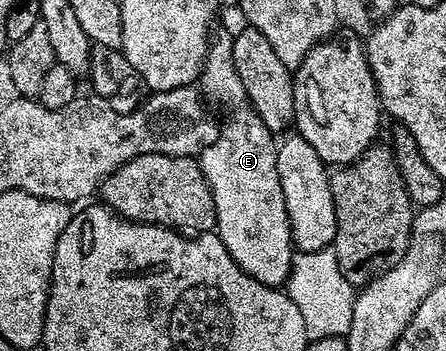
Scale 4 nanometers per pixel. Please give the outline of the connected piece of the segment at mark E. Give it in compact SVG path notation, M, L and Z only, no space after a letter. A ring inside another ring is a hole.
M230 33L217 34L210 39L207 59L203 62L203 70L199 74L197 86L208 103L216 102L219 106L228 106L235 111L227 119L222 119L219 141L203 149L197 161L213 192L213 204L217 212L215 230L219 239L225 244L229 256L246 274L253 276L253 280L266 286L279 288L286 283L287 277L291 274L293 243L289 212L285 208L285 192L281 192L281 180L277 176L277 156L275 155L277 138L269 128L265 128L265 124L261 124L254 110L248 108L245 84L241 84L241 76L237 76L237 68L233 64L232 35Z

